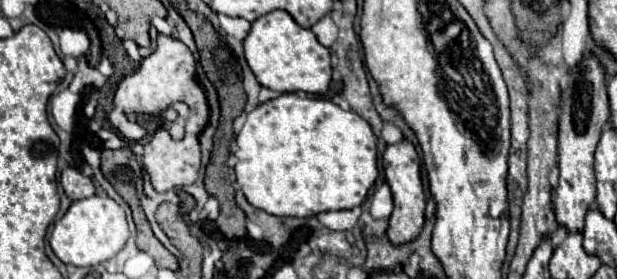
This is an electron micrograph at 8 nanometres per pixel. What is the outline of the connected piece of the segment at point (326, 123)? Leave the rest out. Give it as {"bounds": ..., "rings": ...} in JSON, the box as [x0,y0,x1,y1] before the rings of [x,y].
{"bounds":[236,92,378,216],"rings":[[[292,92],[260,104],[246,116],[238,134],[236,180],[254,208],[274,216],[316,216],[326,210],[352,210],[360,206],[378,176],[376,136],[370,124],[352,110],[342,110],[330,100],[306,98]]]}

